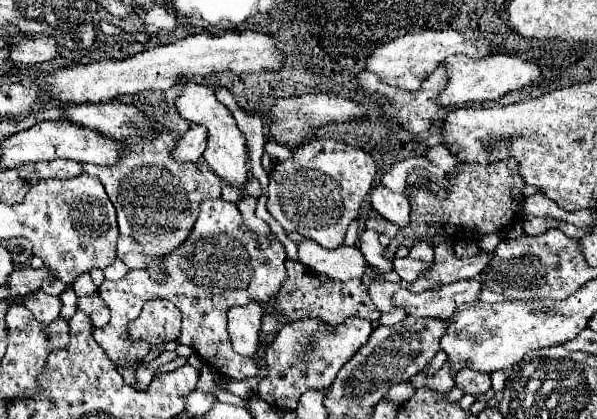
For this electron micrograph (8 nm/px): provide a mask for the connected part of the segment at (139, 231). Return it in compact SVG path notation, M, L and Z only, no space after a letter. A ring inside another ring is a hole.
M164 133L156 137L156 141L126 139L124 157L118 165L98 167L84 163L84 171L102 181L112 205L116 207L122 263L126 267L146 269L156 281L166 277L164 257L178 249L192 233L200 203L206 199L220 199L222 193L220 179L204 161L180 163L172 157L174 147L176 139L172 133Z

